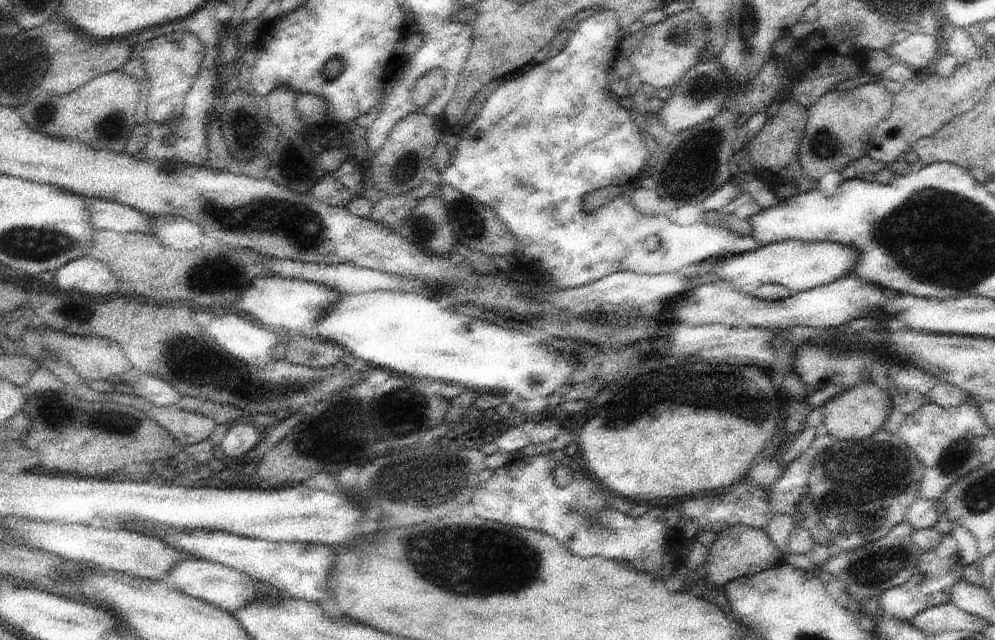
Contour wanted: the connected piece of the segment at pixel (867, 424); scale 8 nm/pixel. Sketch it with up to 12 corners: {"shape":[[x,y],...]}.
{"shape":[[859,382],[826,401],[823,432],[868,439],[893,412],[889,392]]}

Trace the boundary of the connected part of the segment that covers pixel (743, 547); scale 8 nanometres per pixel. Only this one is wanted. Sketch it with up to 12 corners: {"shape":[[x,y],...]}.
{"shape":[[731,525],[709,548],[716,590],[778,564],[766,530]]}

